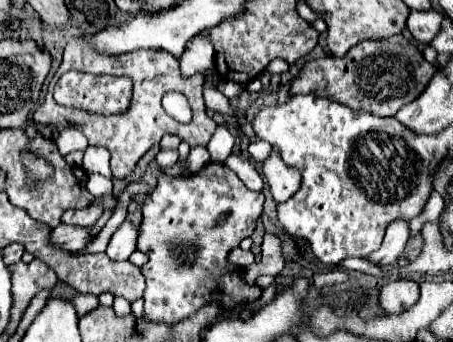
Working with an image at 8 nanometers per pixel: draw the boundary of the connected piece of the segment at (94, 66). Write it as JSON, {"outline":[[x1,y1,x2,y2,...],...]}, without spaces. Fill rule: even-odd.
{"outline":[[73,36,64,48,63,59,59,71,55,75,63,75,65,71,77,69,77,71,85,71,85,73,109,73,109,75,127,75,133,81,133,99,131,105,125,113,119,115,93,115,87,111,75,111,69,107,61,107,55,103,53,99,53,85,49,85,47,97,43,101,43,105,33,113,33,119,37,123,49,125,55,123,59,129,61,127,79,127,85,137,89,139,89,145,99,145,111,151,111,171,115,179,123,179,127,177,137,161,155,145,161,141,161,137,165,133,173,133,177,137,181,137,183,141,191,143,191,147,201,145,207,147,209,139,213,137,217,123,213,121,213,117,207,115,205,109,205,101,203,101,203,75,191,75,191,77,183,77,181,69,179,69,179,59,167,51,135,51,135,53,127,53,127,55,117,56,98,56,98,53,91,51,85,45,83,36],[169,91,181,91,183,95,189,97,191,101,191,109,193,109,193,119,191,123,179,123,173,117,169,117,161,105,161,99,165,93]]}

